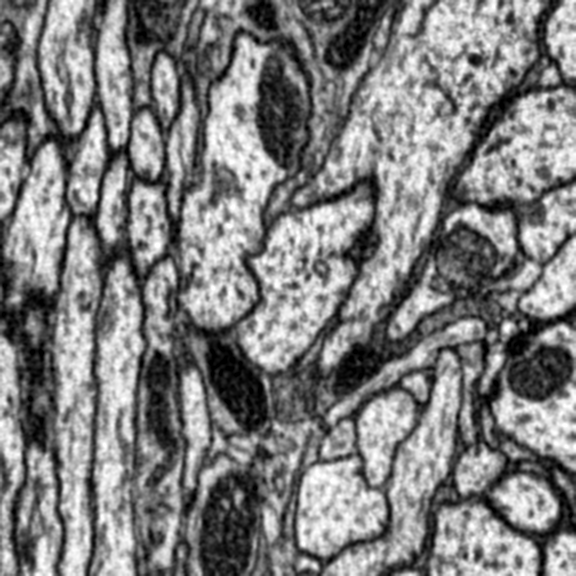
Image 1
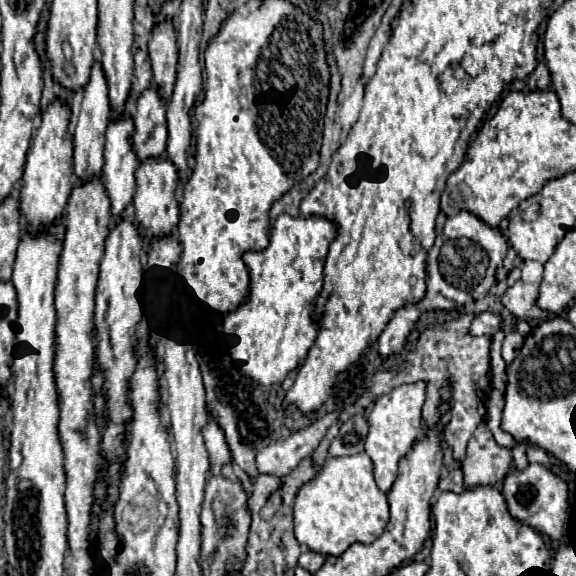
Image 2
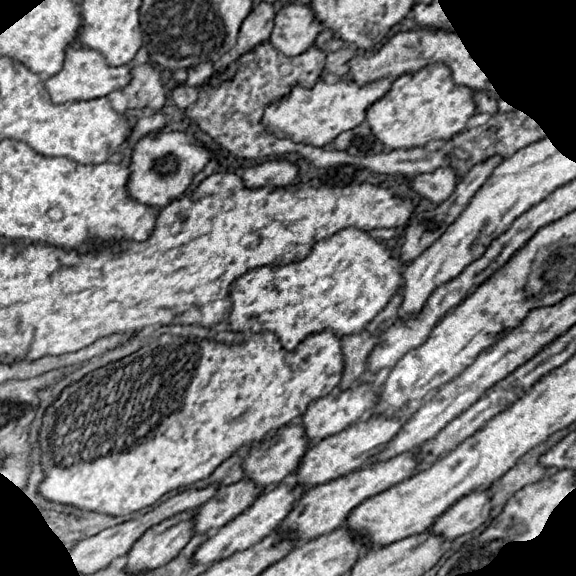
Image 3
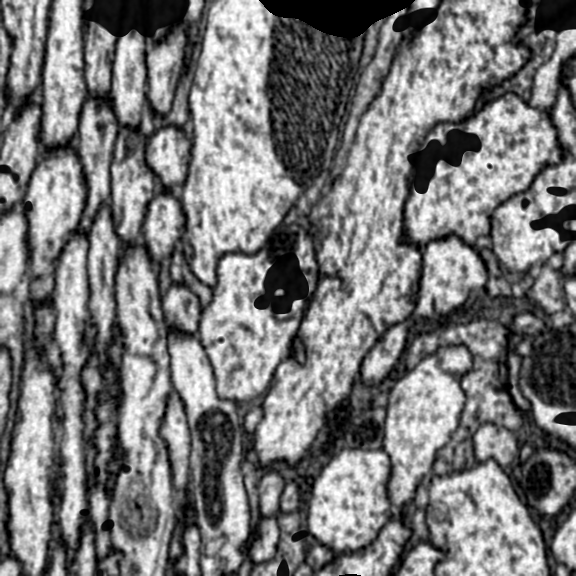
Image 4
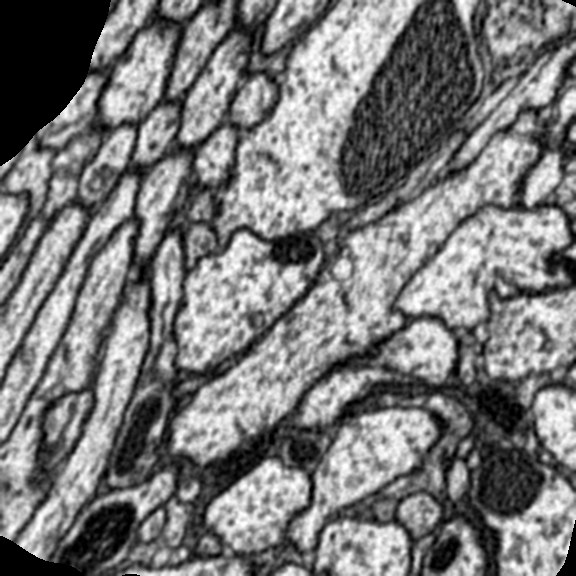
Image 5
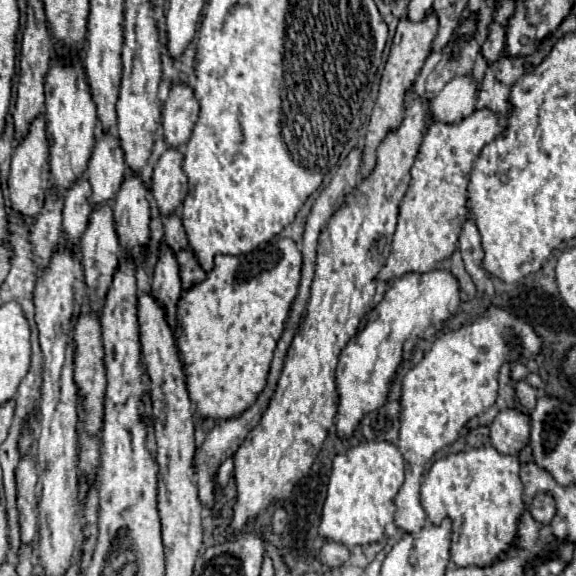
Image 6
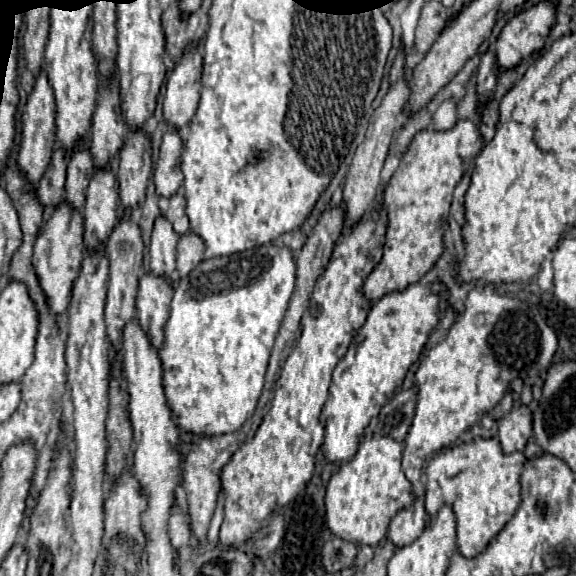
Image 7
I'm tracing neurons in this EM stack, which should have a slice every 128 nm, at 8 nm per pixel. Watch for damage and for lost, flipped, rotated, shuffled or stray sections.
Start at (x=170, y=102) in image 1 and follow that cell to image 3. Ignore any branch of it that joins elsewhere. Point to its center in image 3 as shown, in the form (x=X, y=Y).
(x=157, y=547)

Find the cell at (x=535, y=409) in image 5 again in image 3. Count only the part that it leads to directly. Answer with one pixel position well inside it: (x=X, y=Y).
(x=110, y=23)

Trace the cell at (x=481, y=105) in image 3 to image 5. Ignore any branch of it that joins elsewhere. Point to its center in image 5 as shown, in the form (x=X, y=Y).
(x=209, y=545)

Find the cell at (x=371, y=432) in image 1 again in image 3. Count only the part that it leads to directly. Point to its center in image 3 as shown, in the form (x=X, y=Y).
(x=317, y=116)

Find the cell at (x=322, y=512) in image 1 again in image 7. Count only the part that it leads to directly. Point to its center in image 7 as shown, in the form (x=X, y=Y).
(x=362, y=496)

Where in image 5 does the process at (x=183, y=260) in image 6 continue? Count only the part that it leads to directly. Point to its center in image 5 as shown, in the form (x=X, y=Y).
(x=199, y=240)

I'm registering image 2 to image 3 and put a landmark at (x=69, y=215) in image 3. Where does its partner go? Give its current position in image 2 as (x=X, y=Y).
(x=480, y=160)

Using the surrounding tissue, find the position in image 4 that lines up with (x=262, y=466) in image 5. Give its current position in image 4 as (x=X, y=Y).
(x=342, y=460)

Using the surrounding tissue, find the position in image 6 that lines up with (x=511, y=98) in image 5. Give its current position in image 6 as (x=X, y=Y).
(x=407, y=20)

